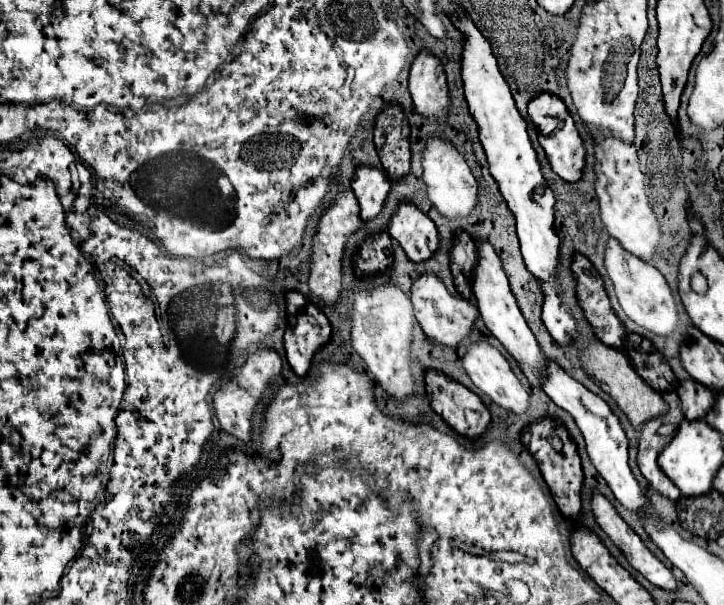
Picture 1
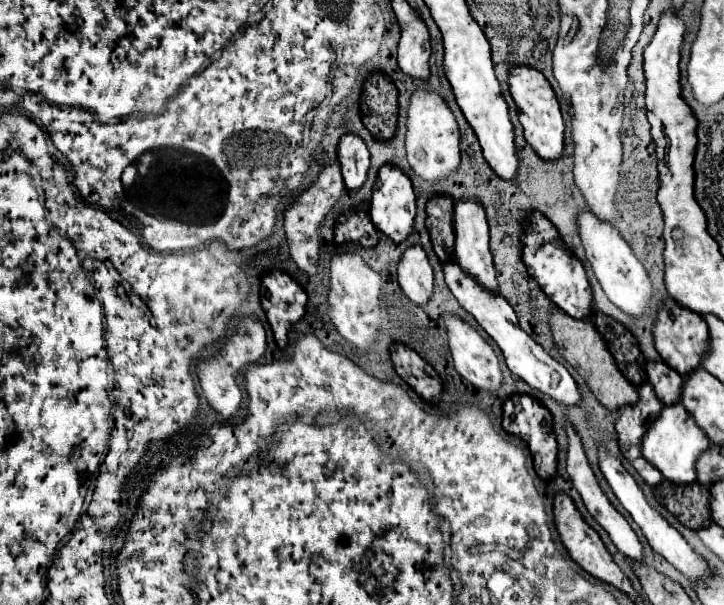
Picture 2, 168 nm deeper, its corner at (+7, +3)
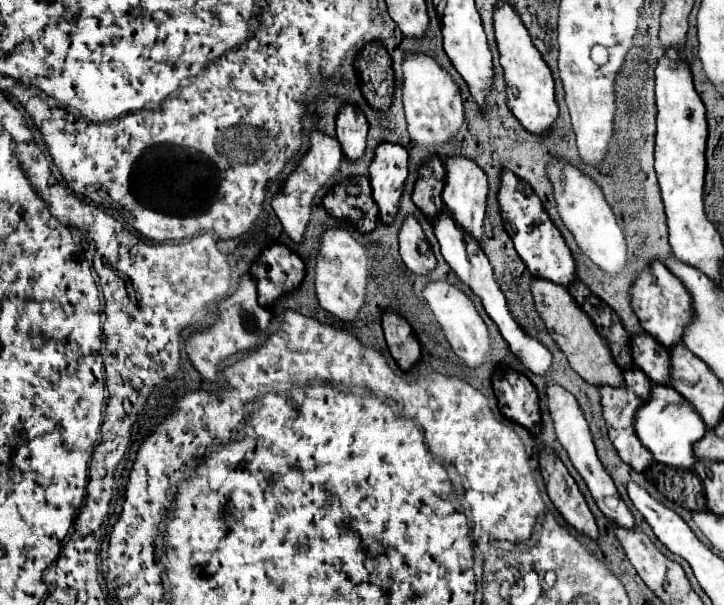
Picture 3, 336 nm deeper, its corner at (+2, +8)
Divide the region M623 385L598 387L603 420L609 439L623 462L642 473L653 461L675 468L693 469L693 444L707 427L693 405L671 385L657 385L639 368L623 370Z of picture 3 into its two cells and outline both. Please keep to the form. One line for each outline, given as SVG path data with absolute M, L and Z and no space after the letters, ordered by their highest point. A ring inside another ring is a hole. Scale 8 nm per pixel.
M636 366L629 370L623 370L622 377L622 386L613 387L605 385L598 387L603 420L605 420L609 439L619 458L629 464L636 472L642 473L653 463L654 458L651 452L641 444L639 437L635 433L635 413L640 406L645 405L645 402L649 400L652 381Z
M652 383L649 400L635 413L634 428L639 441L651 452L654 461L683 469L693 469L696 460L693 444L708 430L701 416L687 399L677 393L671 385L657 383Z

